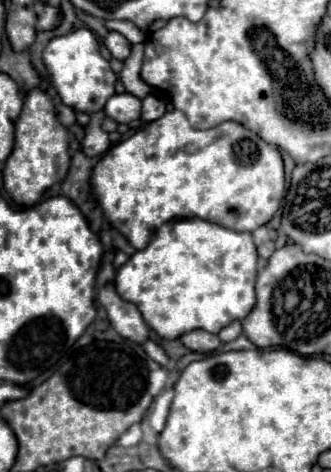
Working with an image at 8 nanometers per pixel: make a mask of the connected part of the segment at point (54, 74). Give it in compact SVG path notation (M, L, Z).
M78 28L72 34L50 40L42 54L62 104L86 114L94 114L104 108L106 100L114 96L114 84L118 80L118 76L110 68L110 62L100 56L98 48L100 44L96 36L88 28Z

